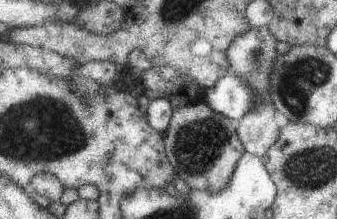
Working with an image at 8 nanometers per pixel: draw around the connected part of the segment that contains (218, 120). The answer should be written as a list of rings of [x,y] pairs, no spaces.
[[[202,101],[174,109],[170,126],[164,133],[166,152],[177,173],[190,174],[182,178],[191,189],[210,190],[214,194],[230,184],[238,162],[246,154],[238,127],[237,120],[212,110]]]

